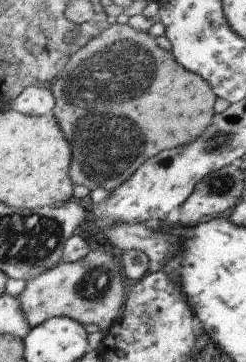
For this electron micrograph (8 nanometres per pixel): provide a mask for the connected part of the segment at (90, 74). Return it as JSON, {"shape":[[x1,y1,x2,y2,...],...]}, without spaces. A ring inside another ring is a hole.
{"shape":[[120,23,111,25,102,35,88,41,86,47,72,53,68,57,63,74,58,77,50,90,56,99,51,115,56,117,74,149,70,177,74,179,76,185,85,186,90,191,96,188,114,190,129,181,138,171,138,167,146,163,146,159,158,155,164,149,182,147,194,139,198,141,198,137,213,124,216,113,214,103,218,98,204,77,178,65,171,51,166,51,158,45,156,37],[134,85,136,93,148,97,134,99,132,97]]}

